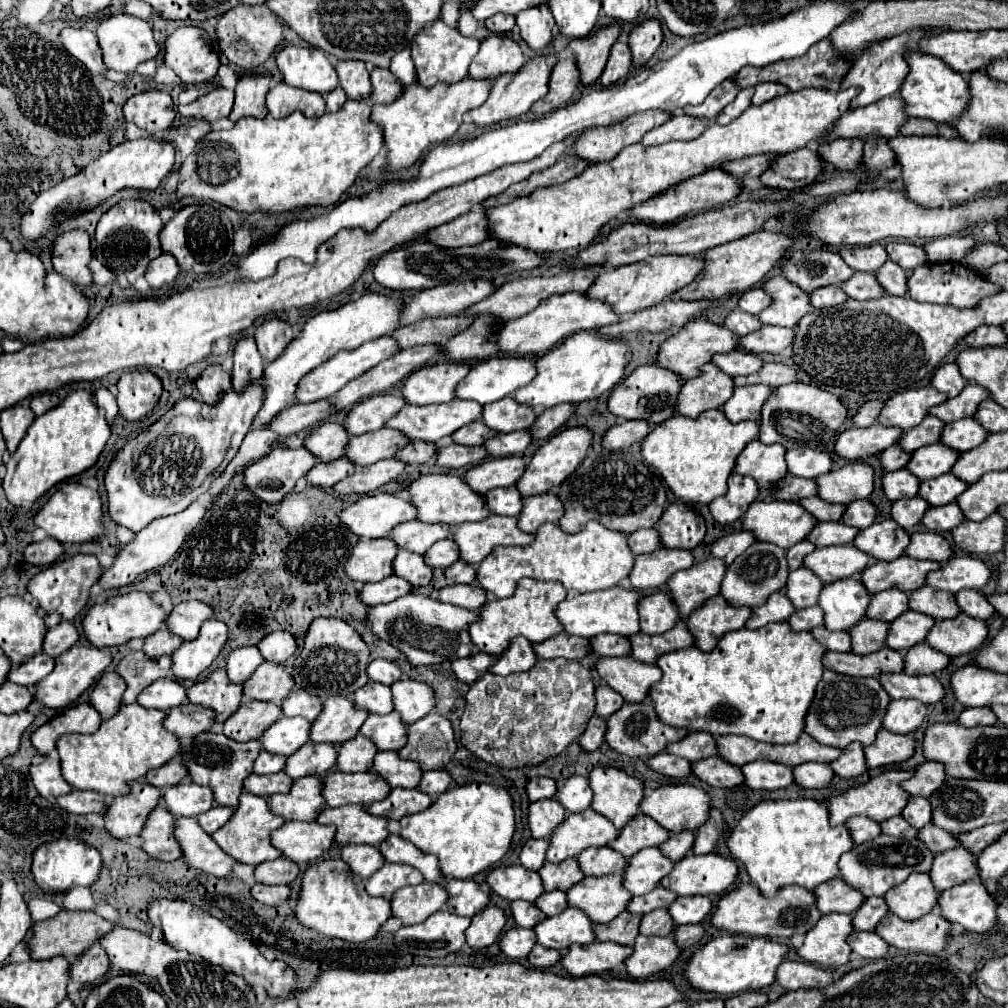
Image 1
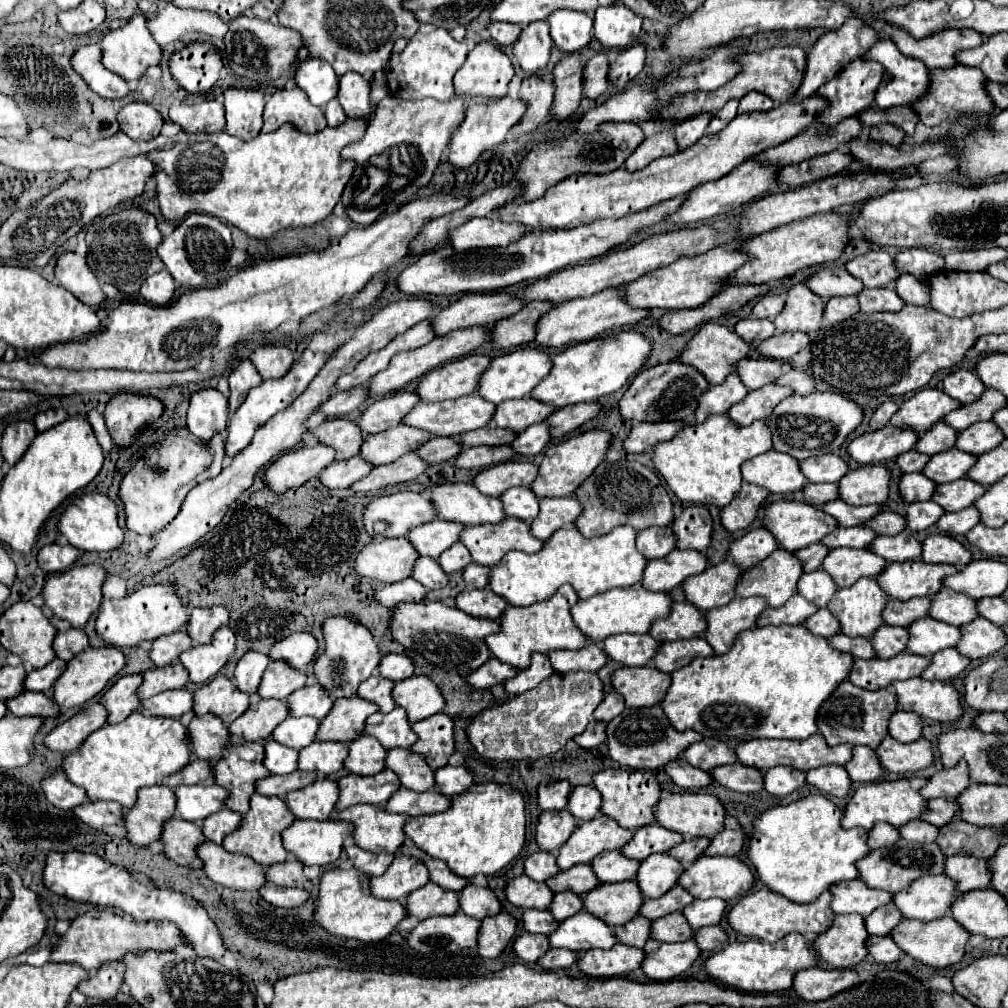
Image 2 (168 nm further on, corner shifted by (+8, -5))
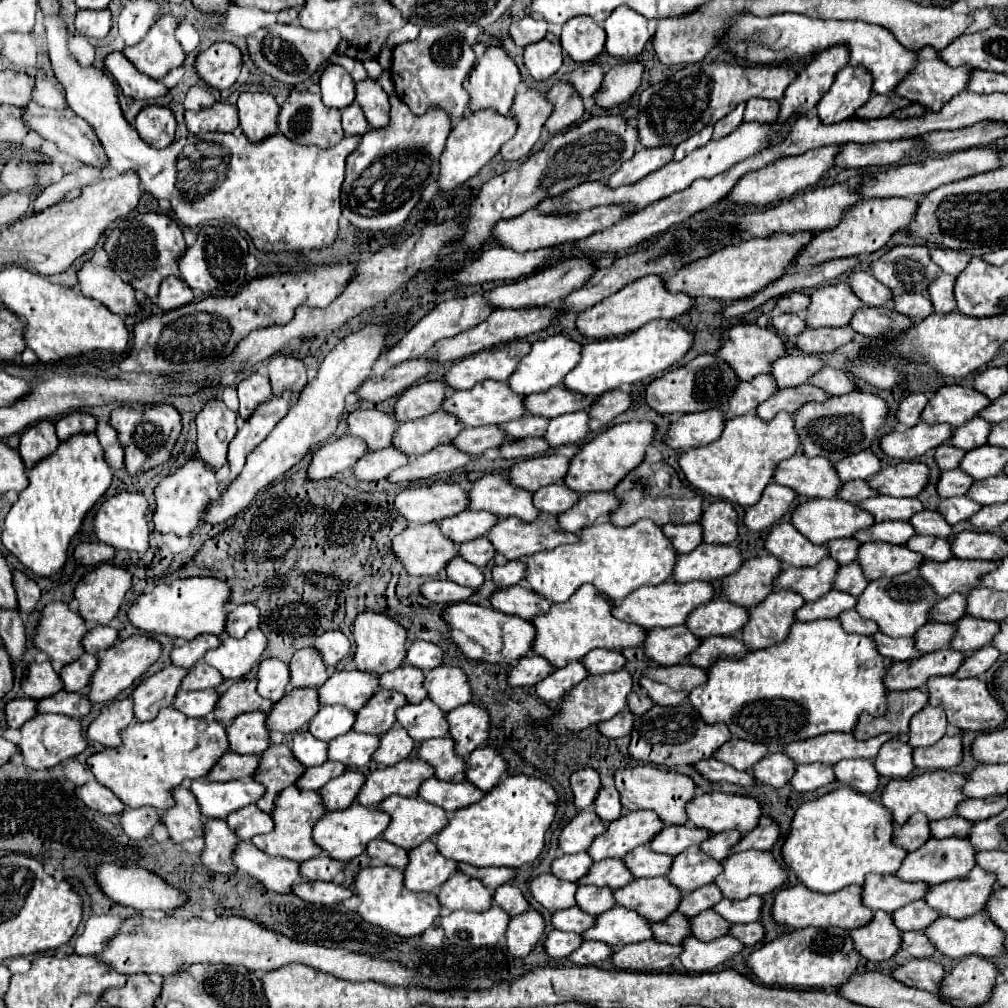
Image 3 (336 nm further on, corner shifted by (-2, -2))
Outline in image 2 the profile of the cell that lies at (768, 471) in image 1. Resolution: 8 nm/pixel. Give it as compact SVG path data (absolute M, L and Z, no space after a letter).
M774 449L746 461L742 465L742 477L746 483L766 487L770 493L778 495L796 493L808 485L808 479L798 467L798 459Z

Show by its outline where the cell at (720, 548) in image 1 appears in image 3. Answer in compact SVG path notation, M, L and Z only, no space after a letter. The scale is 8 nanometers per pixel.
M790 522L776 524L768 532L764 548L786 566L814 566L828 556L826 546L814 546Z

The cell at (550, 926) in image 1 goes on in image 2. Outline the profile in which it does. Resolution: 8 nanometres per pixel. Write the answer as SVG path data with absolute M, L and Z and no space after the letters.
M580 911L578 915L568 917L560 923L558 931L550 933L552 947L566 947L570 951L588 951L588 949L610 949L618 939L614 935L614 927L590 915L588 911Z

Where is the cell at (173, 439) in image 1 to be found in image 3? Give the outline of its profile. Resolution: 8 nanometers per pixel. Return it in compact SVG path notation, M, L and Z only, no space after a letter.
M188 458L178 470L164 476L158 482L158 486L154 488L154 498L156 498L156 510L152 516L154 528L164 534L172 532L176 536L186 536L200 526L204 508L218 496L220 496L220 490L218 490L216 472L212 468L208 468L208 464L204 460Z

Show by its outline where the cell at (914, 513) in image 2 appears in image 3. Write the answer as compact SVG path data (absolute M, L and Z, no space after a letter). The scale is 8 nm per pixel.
M956 496L956 498L948 498L948 500L940 502L938 512L948 520L948 524L958 524L962 520L968 520L980 508L982 508L980 504L966 500L966 496Z

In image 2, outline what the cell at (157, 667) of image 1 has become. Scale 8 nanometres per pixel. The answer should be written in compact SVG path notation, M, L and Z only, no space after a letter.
M176 661L168 667L162 667L162 669L156 669L156 667L148 669L142 675L144 675L144 683L138 689L140 699L148 699L156 693L170 691L170 689L184 689L190 683L190 679L186 675L186 667L182 667L180 661Z

